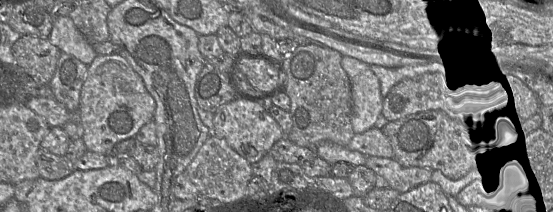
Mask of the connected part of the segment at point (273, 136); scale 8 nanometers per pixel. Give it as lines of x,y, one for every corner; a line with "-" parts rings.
236,97
221,105
213,117
213,132
224,139
228,145
251,164
258,162
268,154
275,142
284,137
281,127
263,107
262,103

